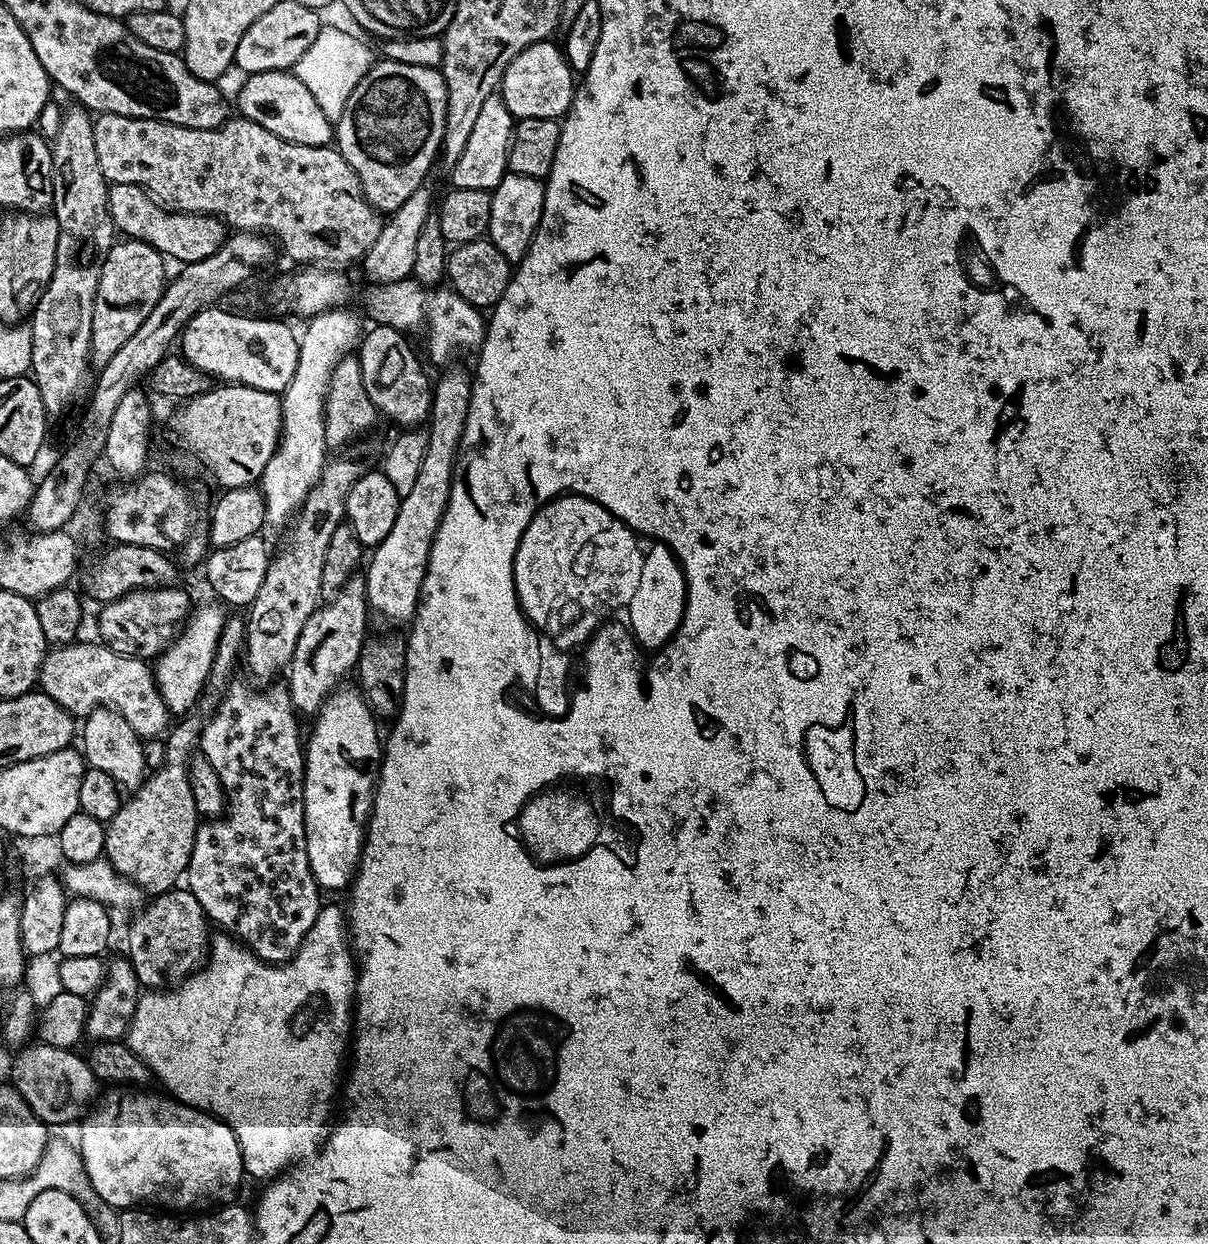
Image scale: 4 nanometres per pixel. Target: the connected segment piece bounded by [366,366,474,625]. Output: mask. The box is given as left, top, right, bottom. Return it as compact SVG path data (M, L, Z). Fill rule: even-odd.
M460 366L445 367L441 371L444 373L438 378L435 377L432 386L432 407L428 410L426 421L428 441L426 442L426 458L422 458L422 470L418 470L418 478L414 482L414 487L410 489L410 494L400 497L398 518L394 518L394 527L391 528L390 534L386 534L386 538L382 538L382 542L370 552L372 561L368 564L368 572L366 571L368 607L375 615L377 612L382 619L389 620L392 624L407 625L416 614L416 606L420 603L422 582L428 569L432 543L450 498L450 486L452 485L458 446L462 438L462 430L466 426L466 414L470 414L470 398L474 379L473 373L469 369L467 372L464 368L456 367Z

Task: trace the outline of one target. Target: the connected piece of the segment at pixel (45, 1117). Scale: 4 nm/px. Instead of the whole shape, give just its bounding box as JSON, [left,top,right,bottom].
[10,1042,98,1124]

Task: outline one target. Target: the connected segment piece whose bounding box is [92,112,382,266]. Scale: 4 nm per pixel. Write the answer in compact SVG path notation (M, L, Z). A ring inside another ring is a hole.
M101 112L93 119L94 151L98 154L98 166L109 185L129 184L144 188L155 200L159 200L165 208L173 212L201 212L207 216L213 215L224 221L229 229L238 232L259 232L267 234L292 260L297 260L300 266L344 266L363 261L364 255L374 246L374 238L378 238L382 225L381 213L373 208L371 202L364 197L362 186L358 182L358 174L342 158L342 154L332 146L306 146L295 144L286 138L278 138L278 134L270 134L270 130L262 130L258 122L250 122L243 118L229 118L222 126L210 130L194 130L186 126L171 124L165 120L147 120L126 114Z

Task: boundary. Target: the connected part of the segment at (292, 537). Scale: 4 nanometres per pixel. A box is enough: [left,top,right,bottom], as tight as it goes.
[246,454,366,686]

